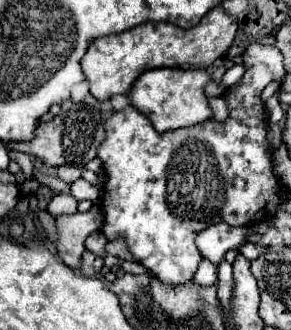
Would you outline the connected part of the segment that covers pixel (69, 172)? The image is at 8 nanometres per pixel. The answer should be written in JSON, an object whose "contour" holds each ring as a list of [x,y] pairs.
{"contour":[[[65,164],[65,166],[59,166],[59,178],[67,184],[75,182],[77,178],[81,178],[81,168],[79,166],[71,166],[71,164]]]}

